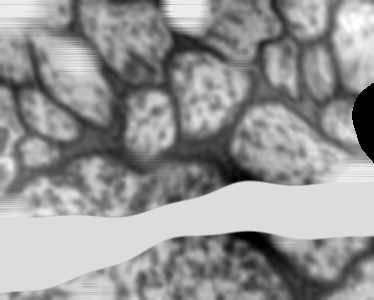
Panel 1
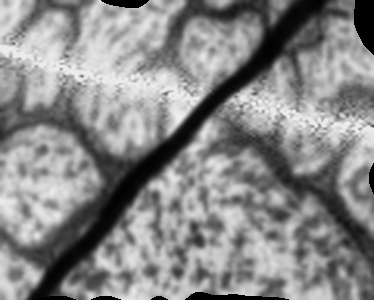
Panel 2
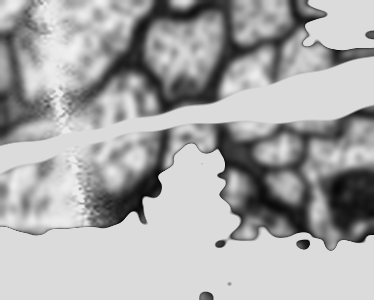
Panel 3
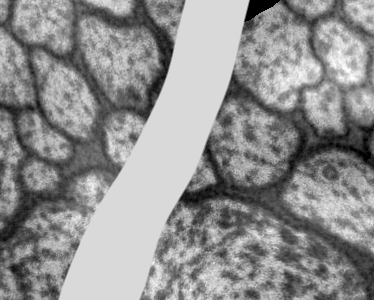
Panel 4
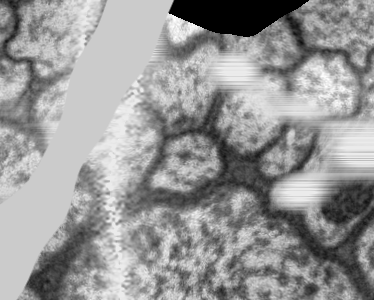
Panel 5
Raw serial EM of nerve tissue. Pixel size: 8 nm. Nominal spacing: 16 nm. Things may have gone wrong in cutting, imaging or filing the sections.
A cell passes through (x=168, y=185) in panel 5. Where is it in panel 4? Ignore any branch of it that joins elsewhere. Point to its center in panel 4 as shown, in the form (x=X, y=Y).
(x=128, y=142)

